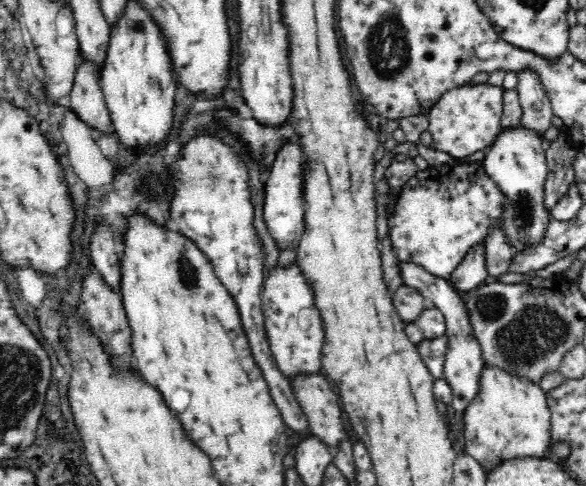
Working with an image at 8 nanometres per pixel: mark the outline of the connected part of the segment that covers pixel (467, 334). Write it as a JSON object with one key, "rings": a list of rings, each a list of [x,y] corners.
{"rings":[[[399,261],[399,270],[405,286],[417,290],[431,307],[437,308],[445,317],[447,331],[445,336],[447,341],[447,355],[445,355],[443,379],[451,386],[453,391],[450,409],[454,409],[459,415],[477,397],[479,393],[479,383],[481,383],[481,370],[486,366],[483,360],[482,350],[478,339],[474,337],[474,332],[467,313],[467,306],[461,300],[459,292],[446,280],[428,271],[416,263]]]}

